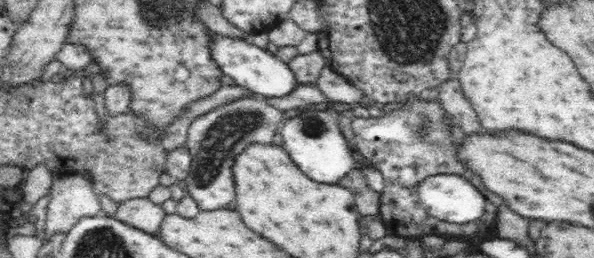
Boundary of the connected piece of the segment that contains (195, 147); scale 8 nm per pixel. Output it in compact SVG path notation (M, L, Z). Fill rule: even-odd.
M256 97L232 101L198 117L187 132L186 147L192 161L181 185L185 192L188 192L188 197L194 200L202 211L224 209L228 203L232 203L236 195L232 167L238 151L242 151L252 141L270 143L280 123L282 111L266 103L266 100L256 100Z

